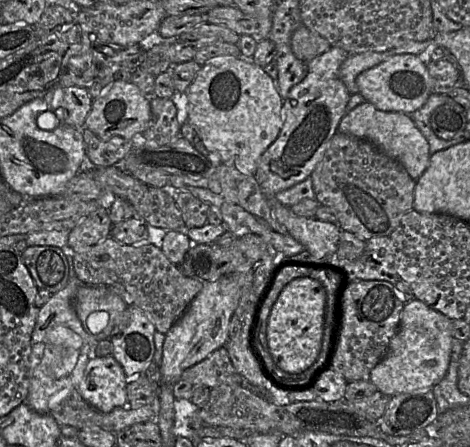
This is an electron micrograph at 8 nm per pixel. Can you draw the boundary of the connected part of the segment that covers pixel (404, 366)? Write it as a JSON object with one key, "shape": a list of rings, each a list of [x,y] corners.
{"shape":[[[416,298],[406,302],[399,328],[385,356],[372,369],[370,381],[388,396],[432,390],[449,368],[453,341],[452,321]]]}

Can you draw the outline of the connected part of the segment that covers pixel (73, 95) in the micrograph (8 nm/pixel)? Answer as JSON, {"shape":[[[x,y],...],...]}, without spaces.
{"shape":[[[57,86],[47,91],[43,99],[50,111],[54,111],[55,126],[61,124],[62,118],[63,122],[71,127],[84,128],[84,122],[93,102],[88,88]]]}

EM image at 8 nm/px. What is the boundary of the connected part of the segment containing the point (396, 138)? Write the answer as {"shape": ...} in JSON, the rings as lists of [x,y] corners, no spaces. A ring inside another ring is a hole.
{"shape":[[[363,102],[344,115],[338,132],[370,141],[383,153],[401,163],[415,181],[429,165],[429,143],[409,114],[381,111],[373,104]]]}

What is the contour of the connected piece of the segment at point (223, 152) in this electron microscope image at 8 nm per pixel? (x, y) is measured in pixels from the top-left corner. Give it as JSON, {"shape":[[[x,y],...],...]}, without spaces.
{"shape":[[[242,56],[215,57],[203,66],[186,92],[187,121],[196,129],[209,152],[220,156],[222,163],[234,166],[244,175],[255,176],[261,155],[277,139],[283,124],[283,99],[263,67]]]}

